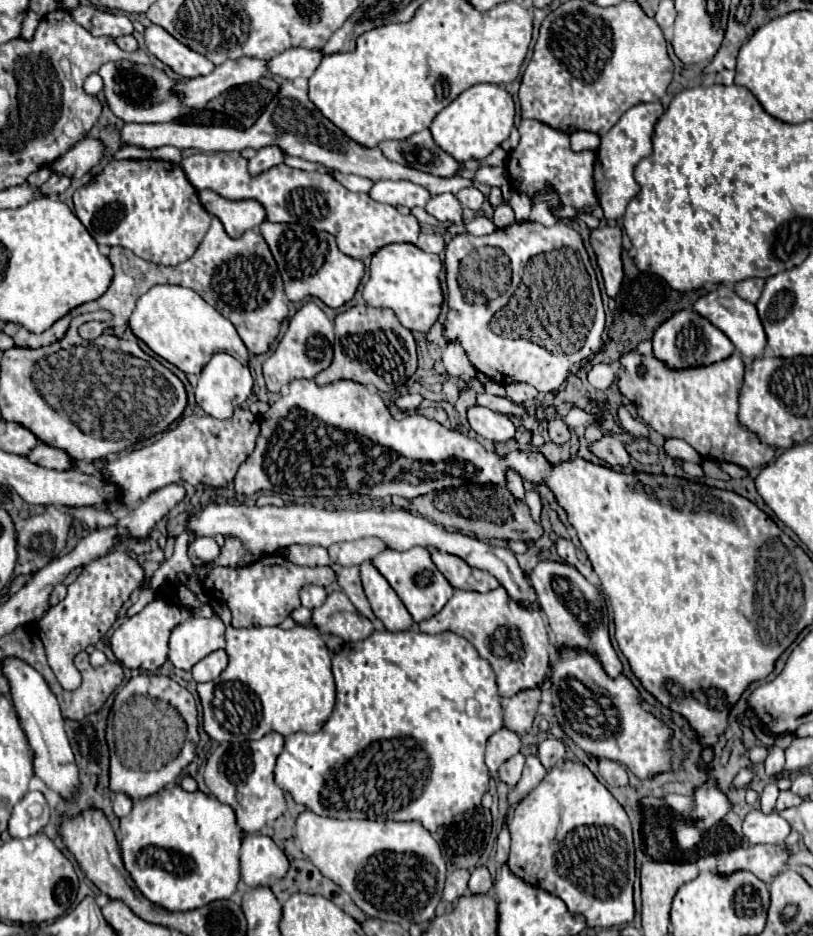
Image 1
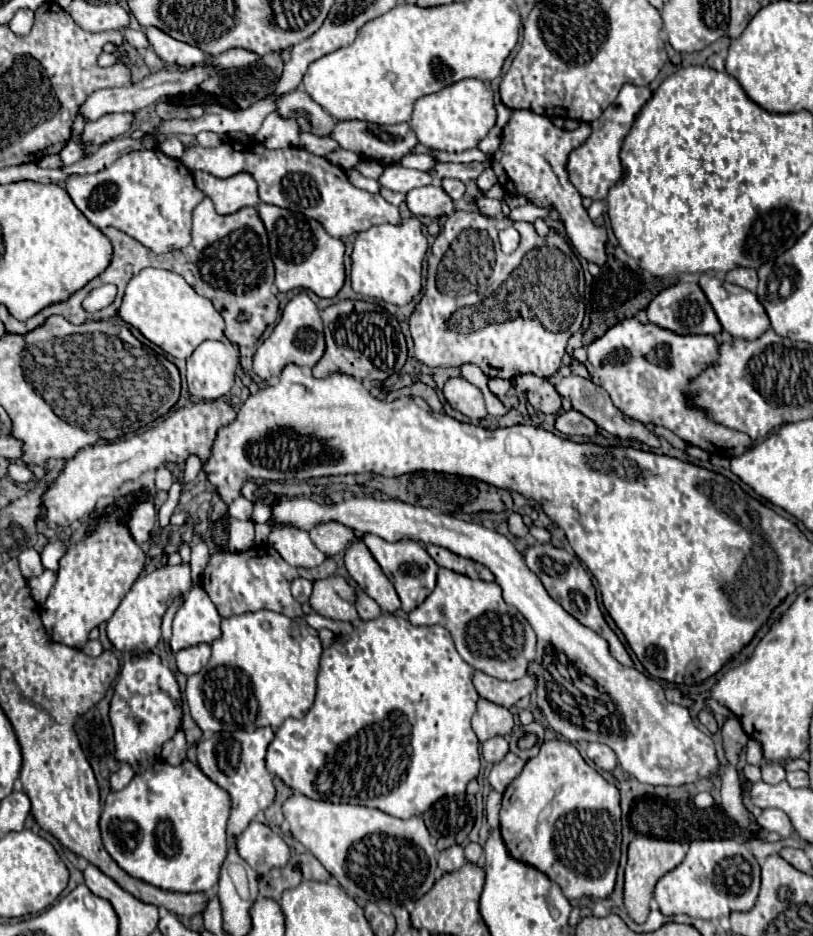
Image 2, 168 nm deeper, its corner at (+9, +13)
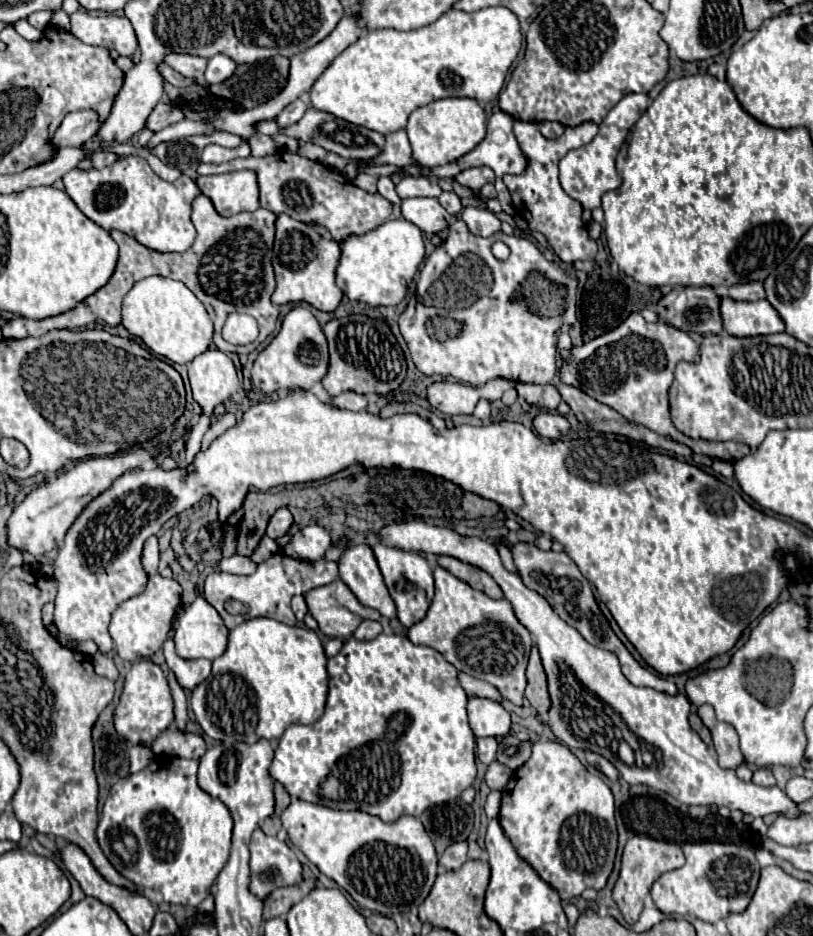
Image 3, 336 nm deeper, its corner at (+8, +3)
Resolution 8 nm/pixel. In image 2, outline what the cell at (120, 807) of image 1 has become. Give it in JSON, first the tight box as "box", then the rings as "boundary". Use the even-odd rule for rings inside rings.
{"box":[111,764,135,790],"boundary":[[[121,764],[121,768],[111,776],[111,788],[113,790],[121,790],[123,786],[129,784],[129,780],[135,776],[135,770],[131,768],[131,764]]]}

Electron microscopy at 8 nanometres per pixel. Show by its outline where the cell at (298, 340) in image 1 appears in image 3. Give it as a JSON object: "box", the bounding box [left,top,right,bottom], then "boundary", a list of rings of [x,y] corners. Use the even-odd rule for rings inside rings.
{"box":[252,306,328,394],"boundary":[[[296,306],[286,314],[278,336],[258,354],[258,358],[252,366],[252,384],[266,394],[276,392],[280,388],[310,390],[316,382],[322,380],[326,370],[328,370],[326,336],[322,332],[318,320],[312,316],[312,312],[302,306]]]}

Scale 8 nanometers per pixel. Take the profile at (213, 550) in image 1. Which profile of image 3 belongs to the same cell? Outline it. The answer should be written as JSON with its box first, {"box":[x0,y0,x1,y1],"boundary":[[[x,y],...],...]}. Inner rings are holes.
{"box":[162,629,210,690],"boundary":[[[171,629],[164,646],[162,646],[164,656],[166,656],[166,664],[176,674],[176,680],[180,682],[180,686],[192,690],[192,688],[196,688],[200,682],[204,682],[210,676],[210,662],[204,660],[204,658],[184,660],[184,658],[176,656],[175,645],[172,642],[174,634],[175,630]]]}

